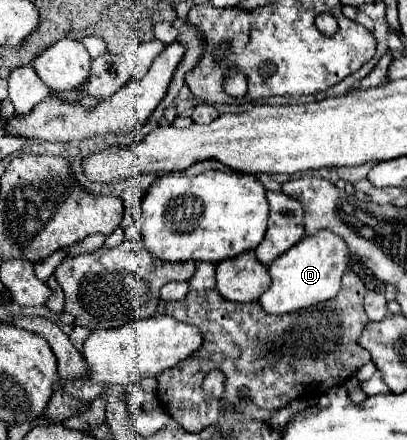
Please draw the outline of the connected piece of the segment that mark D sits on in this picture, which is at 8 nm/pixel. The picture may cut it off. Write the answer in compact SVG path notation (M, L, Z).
M318 231L316 235L304 235L292 251L286 251L268 267L272 285L266 293L262 293L260 303L262 307L272 315L284 315L290 311L298 311L304 307L312 307L318 303L324 303L340 291L342 275L346 273L350 263L348 245L338 235L332 235L332 231Z

